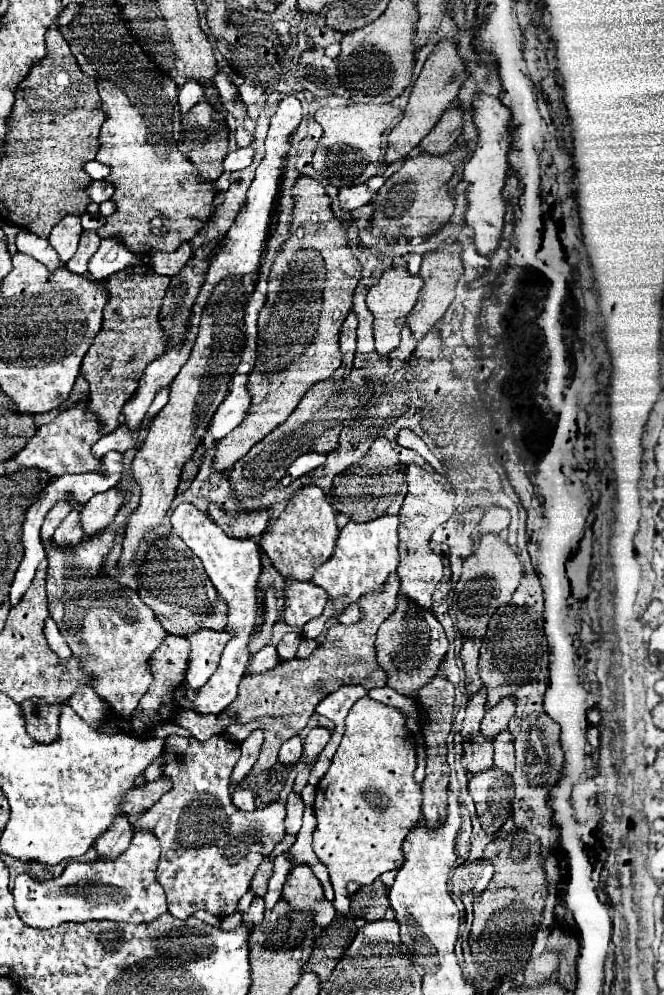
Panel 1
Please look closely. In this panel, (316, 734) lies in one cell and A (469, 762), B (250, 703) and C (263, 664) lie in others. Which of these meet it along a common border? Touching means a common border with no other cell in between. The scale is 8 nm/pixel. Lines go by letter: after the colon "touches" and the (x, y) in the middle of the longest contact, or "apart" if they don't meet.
A: apart
B: touches (326, 744)
C: apart

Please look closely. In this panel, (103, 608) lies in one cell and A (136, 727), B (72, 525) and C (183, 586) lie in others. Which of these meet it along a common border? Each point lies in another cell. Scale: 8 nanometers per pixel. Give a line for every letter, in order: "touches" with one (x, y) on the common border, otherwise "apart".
A: touches (148, 686)
B: touches (68, 544)
C: touches (152, 611)

